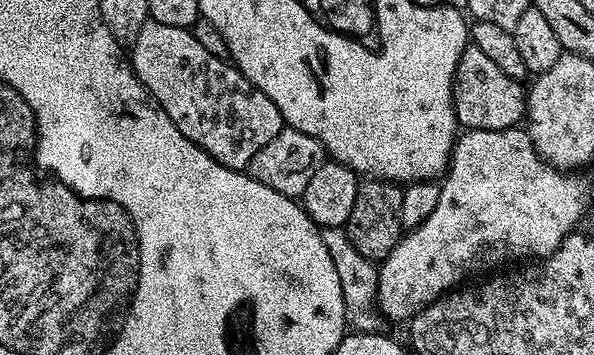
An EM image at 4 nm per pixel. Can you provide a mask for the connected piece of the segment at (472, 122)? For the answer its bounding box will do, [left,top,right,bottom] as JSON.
[451,46,527,132]

